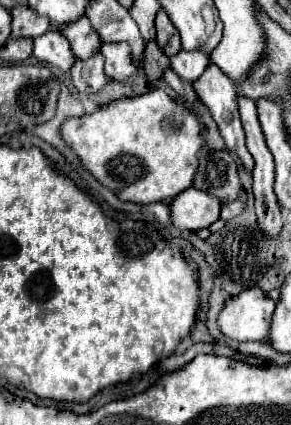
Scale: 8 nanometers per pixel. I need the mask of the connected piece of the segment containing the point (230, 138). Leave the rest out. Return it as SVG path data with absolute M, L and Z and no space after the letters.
M209 65L209 67L205 69L205 73L201 75L201 79L195 81L195 91L199 93L199 99L205 103L205 107L211 111L215 123L219 125L221 137L225 139L225 147L227 147L231 153L235 153L235 155L241 159L243 169L245 169L247 173L251 173L251 171L253 171L253 157L251 157L251 153L249 153L247 147L245 147L245 131L243 131L241 117L239 117L239 105L237 105L239 95L237 95L235 83L233 83L217 65Z

